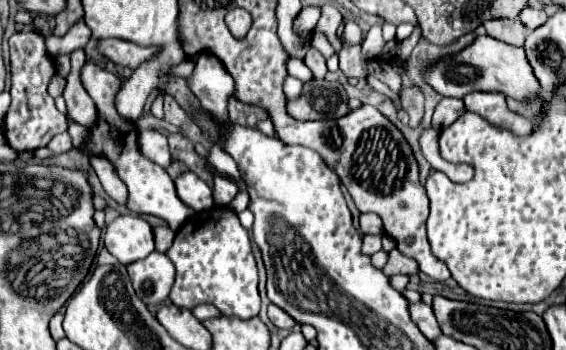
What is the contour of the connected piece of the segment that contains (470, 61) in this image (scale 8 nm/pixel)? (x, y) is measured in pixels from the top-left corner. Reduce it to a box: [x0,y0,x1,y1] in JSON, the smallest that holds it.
[426,36,544,102]

